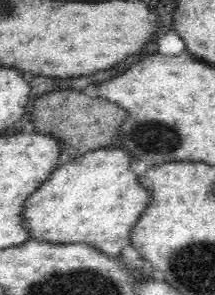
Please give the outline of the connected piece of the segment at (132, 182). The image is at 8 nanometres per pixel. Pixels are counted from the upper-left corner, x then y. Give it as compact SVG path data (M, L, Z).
M101 148L59 166L27 202L25 218L33 238L65 244L89 242L92 247L97 246L99 251L109 254L111 258L118 258L117 254L131 244L131 232L147 210L147 204L151 204L151 196L147 194L147 190L137 184L139 178L133 170L133 164L135 158L125 148Z

